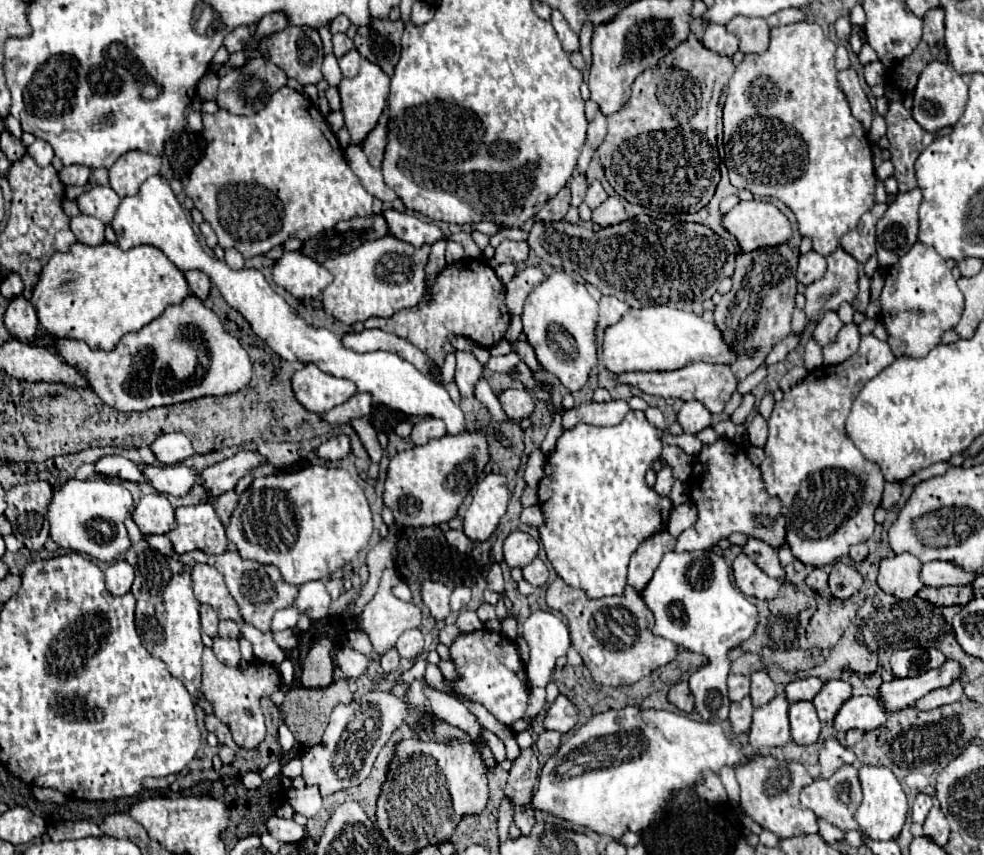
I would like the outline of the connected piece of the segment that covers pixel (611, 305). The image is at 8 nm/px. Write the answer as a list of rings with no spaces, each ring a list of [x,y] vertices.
[[[609,295],[601,297],[601,301],[599,301],[599,327],[605,329],[605,327],[613,325],[615,321],[621,319],[621,315],[627,309],[629,309],[629,305],[619,301],[617,297],[609,297]]]

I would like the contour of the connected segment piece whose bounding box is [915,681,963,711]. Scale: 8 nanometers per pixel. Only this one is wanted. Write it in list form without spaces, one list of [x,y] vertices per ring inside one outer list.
[[[955,681],[955,683],[949,685],[949,687],[935,689],[935,691],[927,693],[925,697],[921,697],[921,699],[915,703],[915,707],[917,707],[919,711],[933,711],[933,709],[937,709],[937,707],[955,703],[961,695],[963,695],[963,685],[961,685],[959,681]]]

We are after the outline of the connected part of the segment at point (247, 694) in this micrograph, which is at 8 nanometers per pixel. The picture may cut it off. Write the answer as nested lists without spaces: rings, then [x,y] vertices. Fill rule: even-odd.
[[[211,649],[203,651],[203,685],[201,691],[209,703],[215,707],[215,717],[223,721],[231,733],[233,741],[243,749],[253,749],[265,739],[265,719],[259,709],[261,695],[271,695],[273,691],[281,689],[279,671],[271,663],[251,661],[245,669],[227,667],[219,663]]]

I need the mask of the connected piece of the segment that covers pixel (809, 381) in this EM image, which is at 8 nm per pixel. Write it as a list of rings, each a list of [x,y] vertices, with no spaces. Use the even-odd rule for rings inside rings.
[[[863,335],[859,351],[855,355],[851,355],[839,365],[809,371],[803,381],[791,387],[783,395],[783,399],[775,403],[775,409],[767,421],[769,439],[765,445],[765,459],[759,467],[761,479],[765,483],[767,493],[781,499],[783,517],[787,523],[787,545],[791,547],[795,559],[799,559],[805,565],[825,567],[829,563],[835,563],[837,559],[849,555],[851,545],[865,543],[875,531],[873,513],[881,503],[885,481],[879,467],[867,461],[845,435],[845,417],[849,415],[851,405],[859,395],[861,387],[893,361],[895,357],[885,341],[879,341],[873,335]]]

